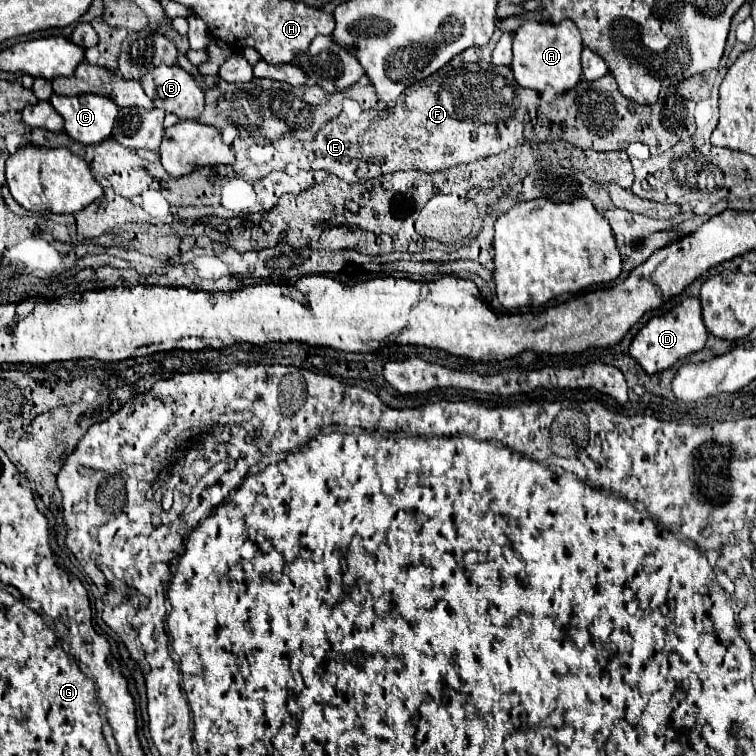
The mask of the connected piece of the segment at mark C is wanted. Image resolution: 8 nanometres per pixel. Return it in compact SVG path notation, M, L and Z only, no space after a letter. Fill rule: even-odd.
M52 95L50 103L64 119L64 131L84 143L94 145L110 137L118 107L110 97L102 95Z

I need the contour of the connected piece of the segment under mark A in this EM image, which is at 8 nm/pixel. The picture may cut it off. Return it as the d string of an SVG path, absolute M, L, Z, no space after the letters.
M526 21L514 33L512 53L514 57L512 57L510 69L514 73L514 79L522 87L534 89L538 93L550 87L556 93L564 93L566 89L572 89L580 81L582 39L580 39L580 31L572 21L562 21L562 23Z

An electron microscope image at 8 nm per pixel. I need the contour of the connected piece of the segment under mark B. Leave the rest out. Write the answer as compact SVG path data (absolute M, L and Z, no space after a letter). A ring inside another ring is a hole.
M164 63L158 65L156 69L152 69L150 73L146 73L140 79L140 85L142 85L144 93L152 99L154 107L164 109L166 113L174 113L180 119L196 119L204 109L204 93L202 93L202 89L194 81L194 77L190 73L186 73L178 65L164 65Z

